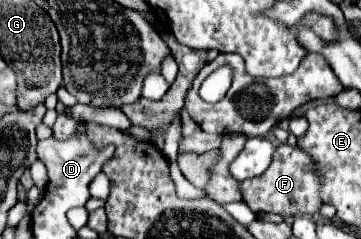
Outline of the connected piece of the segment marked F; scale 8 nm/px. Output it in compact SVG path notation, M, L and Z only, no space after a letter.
M282 143L276 153L270 169L262 173L262 177L254 177L250 181L240 183L242 201L254 211L254 213L278 213L284 219L296 217L296 215L312 215L320 211L322 199L320 199L320 175L314 159L302 151L298 145Z

